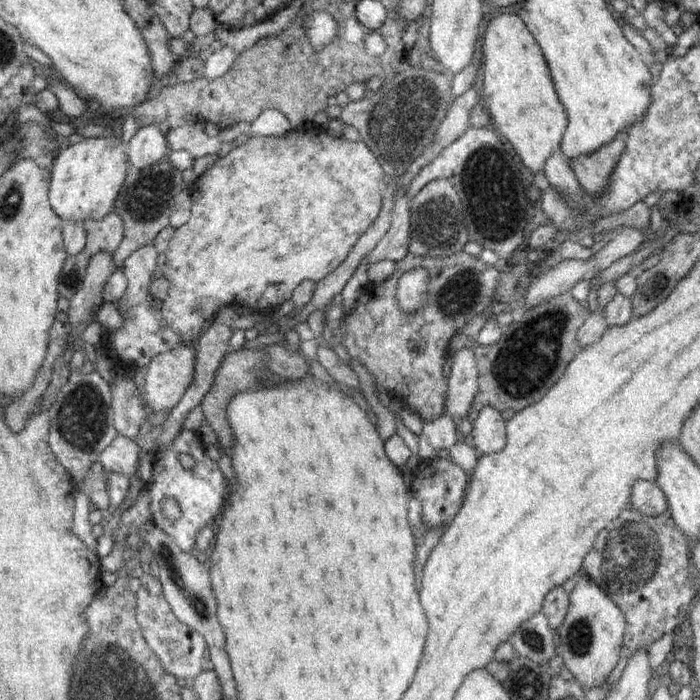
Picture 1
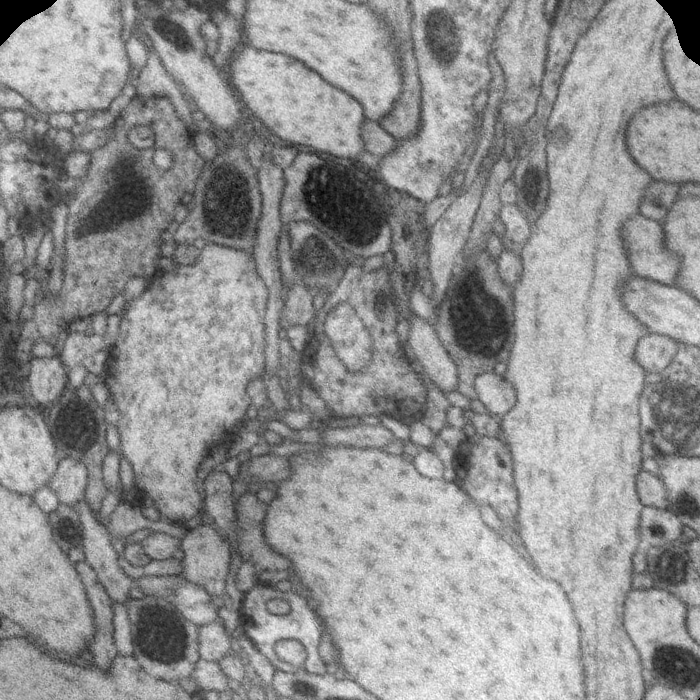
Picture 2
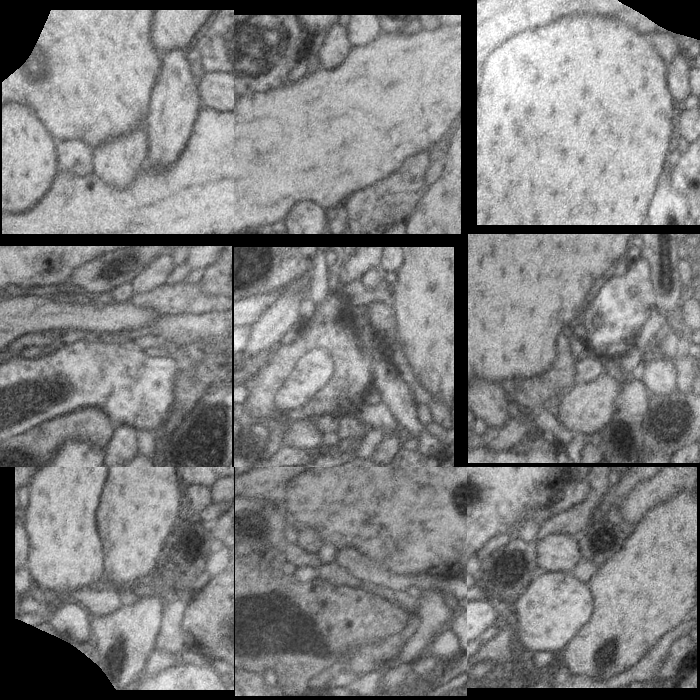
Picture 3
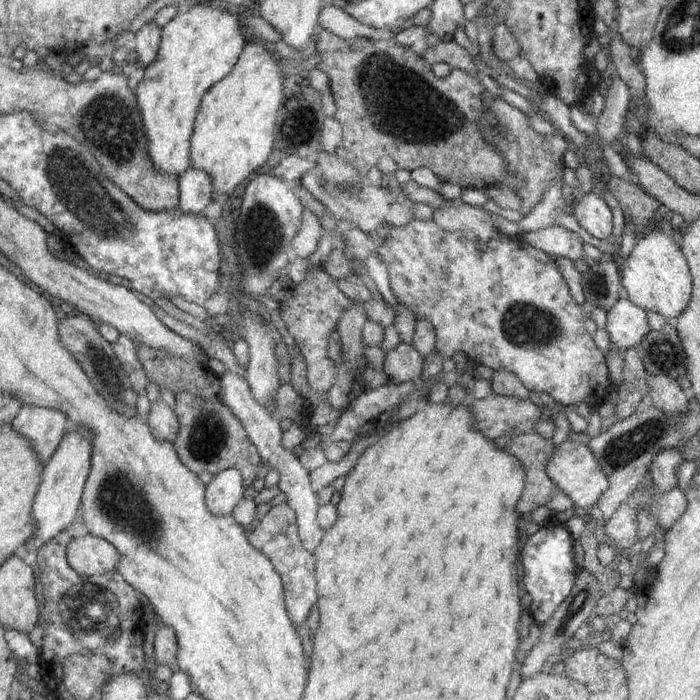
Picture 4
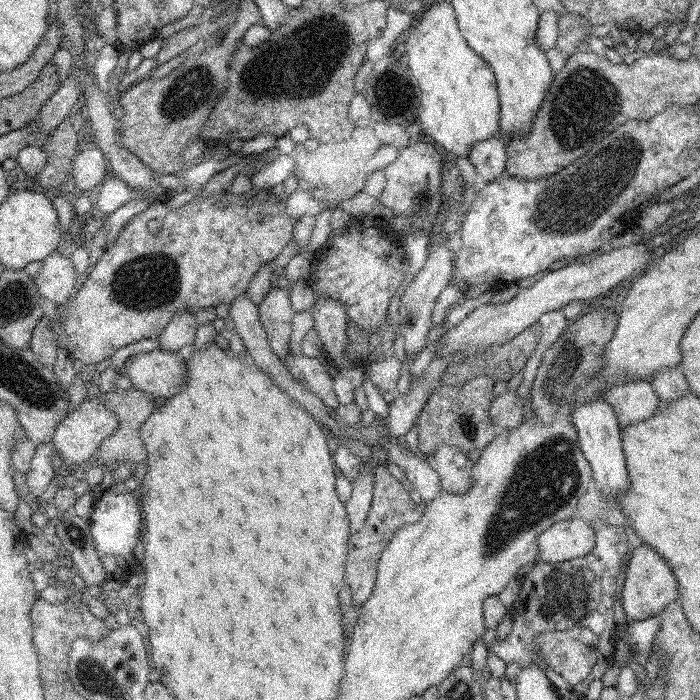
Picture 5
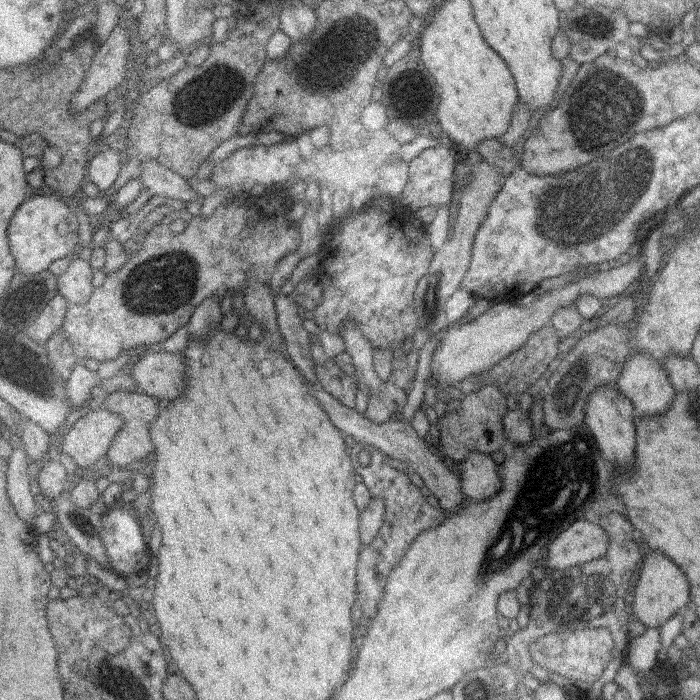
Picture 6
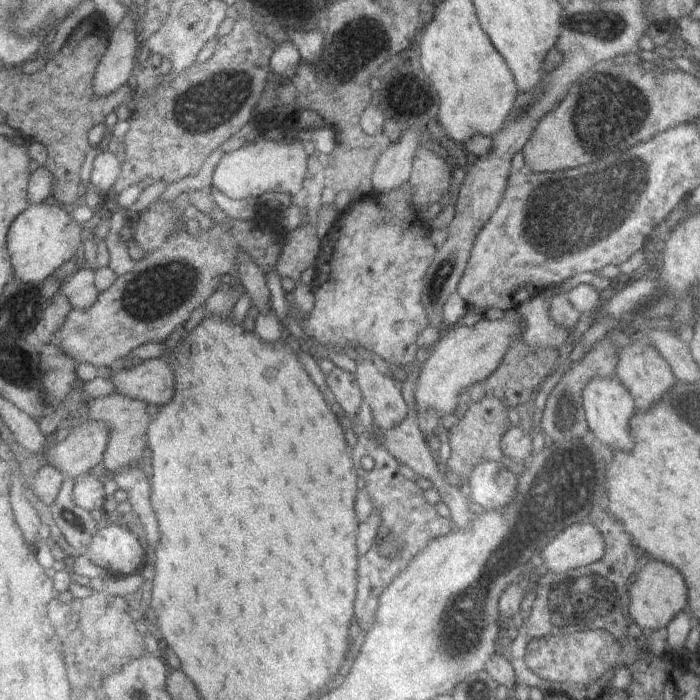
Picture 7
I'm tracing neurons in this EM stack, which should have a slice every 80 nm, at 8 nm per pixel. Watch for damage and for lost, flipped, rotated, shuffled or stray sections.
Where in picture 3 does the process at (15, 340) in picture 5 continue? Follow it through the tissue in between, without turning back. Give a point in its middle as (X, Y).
(670, 477)

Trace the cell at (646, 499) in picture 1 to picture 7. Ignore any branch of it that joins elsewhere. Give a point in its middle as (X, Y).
(581, 544)

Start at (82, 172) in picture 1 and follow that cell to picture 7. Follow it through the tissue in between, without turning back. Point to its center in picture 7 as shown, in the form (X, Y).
(39, 242)

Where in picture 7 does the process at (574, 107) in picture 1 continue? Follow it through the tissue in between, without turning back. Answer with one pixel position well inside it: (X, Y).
(517, 10)

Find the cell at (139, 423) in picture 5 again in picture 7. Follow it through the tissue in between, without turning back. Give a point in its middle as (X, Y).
(128, 421)

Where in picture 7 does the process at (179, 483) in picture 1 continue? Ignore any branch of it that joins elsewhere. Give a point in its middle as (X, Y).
(113, 549)

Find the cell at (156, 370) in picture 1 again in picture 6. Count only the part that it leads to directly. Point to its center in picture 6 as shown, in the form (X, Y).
(91, 438)

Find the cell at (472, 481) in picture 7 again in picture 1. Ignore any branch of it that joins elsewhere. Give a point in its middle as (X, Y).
(490, 433)

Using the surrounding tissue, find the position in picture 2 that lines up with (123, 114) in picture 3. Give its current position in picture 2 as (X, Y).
(672, 257)

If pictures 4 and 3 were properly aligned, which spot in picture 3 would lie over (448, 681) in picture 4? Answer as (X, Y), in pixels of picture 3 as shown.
(607, 151)

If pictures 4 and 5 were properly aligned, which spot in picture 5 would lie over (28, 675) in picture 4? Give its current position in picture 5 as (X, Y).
(628, 656)

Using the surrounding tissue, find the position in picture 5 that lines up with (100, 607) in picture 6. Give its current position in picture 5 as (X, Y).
(86, 610)

